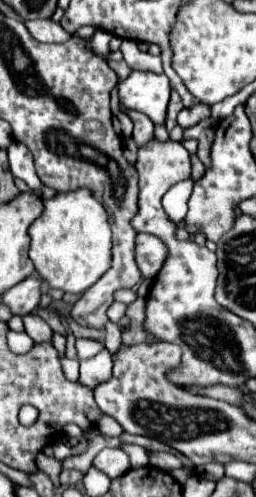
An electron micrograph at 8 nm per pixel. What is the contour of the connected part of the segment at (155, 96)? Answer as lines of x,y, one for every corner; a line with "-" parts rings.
132,71
128,79
118,83
118,97
126,109
140,111
154,123
164,125
166,105
170,99
170,81
164,73

